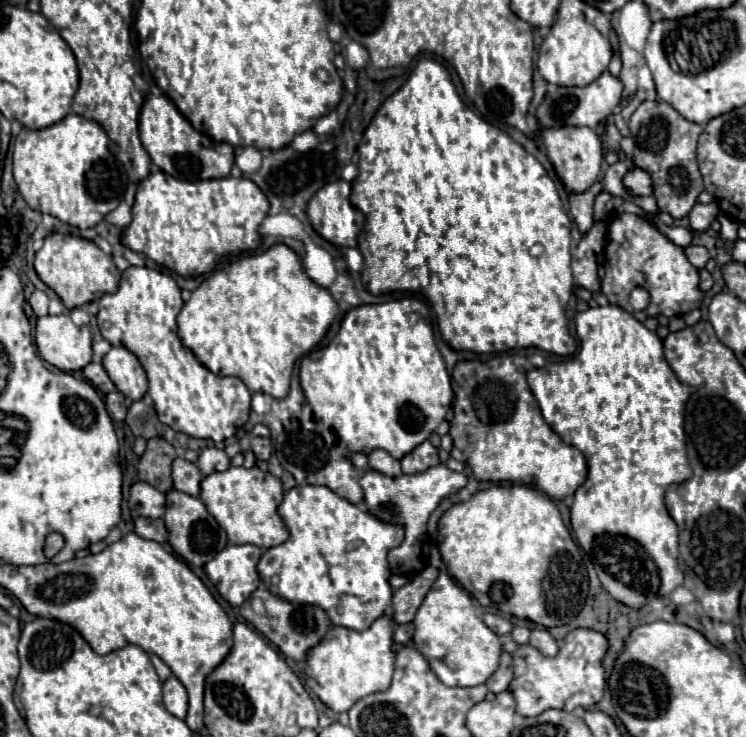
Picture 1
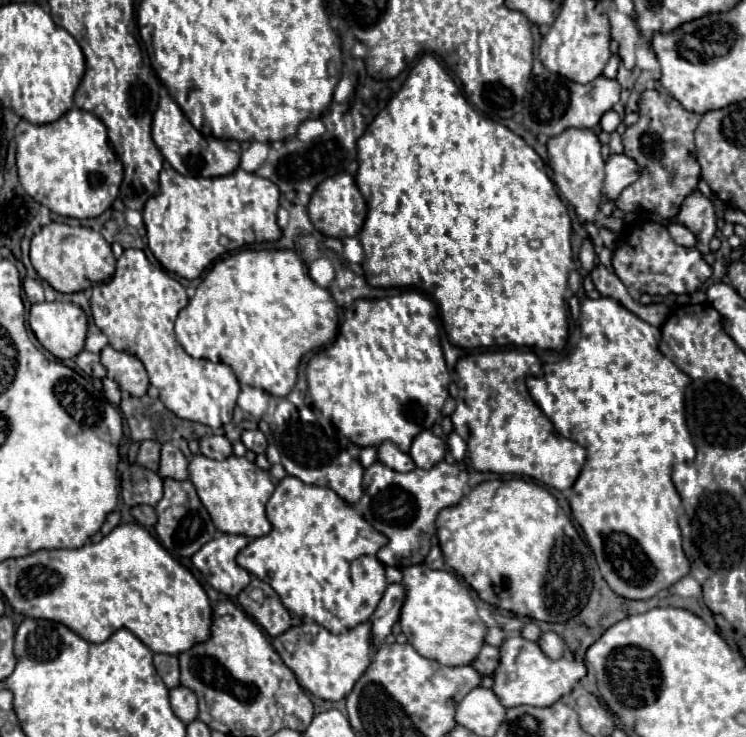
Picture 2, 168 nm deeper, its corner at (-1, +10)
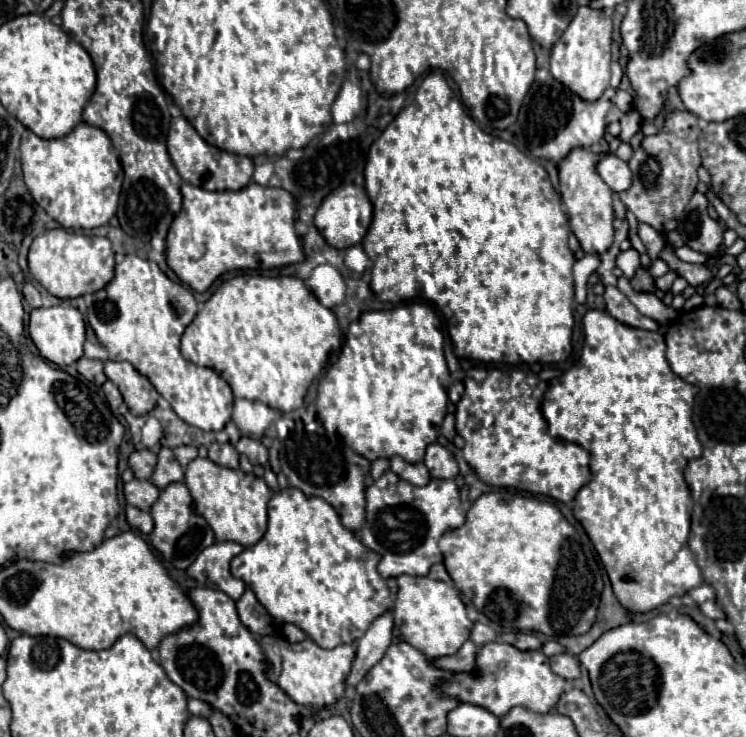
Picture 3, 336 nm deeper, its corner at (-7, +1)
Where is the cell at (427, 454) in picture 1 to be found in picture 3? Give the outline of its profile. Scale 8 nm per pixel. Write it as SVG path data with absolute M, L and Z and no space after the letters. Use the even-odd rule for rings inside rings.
M437 442L429 444L429 450L425 450L423 462L431 472L431 478L455 478L459 474L455 456Z

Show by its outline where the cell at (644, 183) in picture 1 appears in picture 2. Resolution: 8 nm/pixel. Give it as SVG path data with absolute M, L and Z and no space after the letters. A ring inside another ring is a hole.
M609 155L609 159L605 161L605 195L607 199L615 201L619 197L619 193L635 183L639 177L639 167L635 165L635 161L631 161L627 155Z

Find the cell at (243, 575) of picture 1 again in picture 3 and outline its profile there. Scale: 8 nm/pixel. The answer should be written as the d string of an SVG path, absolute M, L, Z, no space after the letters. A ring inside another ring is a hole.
M215 542L197 556L197 560L187 568L187 574L201 586L213 586L237 600L247 586L239 578L233 578L229 564L237 554L241 554L241 550L243 546L237 542Z

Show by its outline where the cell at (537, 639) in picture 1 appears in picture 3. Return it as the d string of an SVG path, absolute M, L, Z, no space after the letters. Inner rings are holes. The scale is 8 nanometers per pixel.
M569 652L555 654L555 656L549 658L549 662L551 662L551 670L553 670L557 676L565 678L565 680L579 678L579 674L581 674L579 660L577 660L573 654L569 654Z

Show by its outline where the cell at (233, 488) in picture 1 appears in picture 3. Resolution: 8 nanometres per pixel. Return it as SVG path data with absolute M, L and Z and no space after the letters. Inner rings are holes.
M195 458L185 468L185 484L195 500L197 512L209 522L219 542L231 540L241 546L253 546L261 540L267 526L267 502L271 498L271 490L263 478L217 466L207 458Z

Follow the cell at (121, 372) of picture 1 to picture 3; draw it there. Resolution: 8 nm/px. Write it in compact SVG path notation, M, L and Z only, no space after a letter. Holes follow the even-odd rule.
M107 360L105 376L121 390L125 404L135 416L149 414L155 408L159 394L153 388L153 384L133 368L133 364Z

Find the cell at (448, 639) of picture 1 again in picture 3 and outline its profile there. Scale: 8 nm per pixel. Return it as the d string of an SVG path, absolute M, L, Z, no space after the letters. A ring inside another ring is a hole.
M399 576L397 584L399 592L393 606L393 618L395 624L399 624L405 642L433 660L457 654L457 650L469 640L473 628L459 590L441 580L431 580L429 576Z

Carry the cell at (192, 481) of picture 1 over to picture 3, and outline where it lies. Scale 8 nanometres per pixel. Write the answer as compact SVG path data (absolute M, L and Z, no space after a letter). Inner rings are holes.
M161 448L157 456L159 456L159 462L157 462L157 468L155 468L153 476L151 476L151 482L153 482L159 490L167 488L167 486L173 484L173 482L183 482L185 470L181 468L181 464L179 464L179 460L175 458L173 450Z

